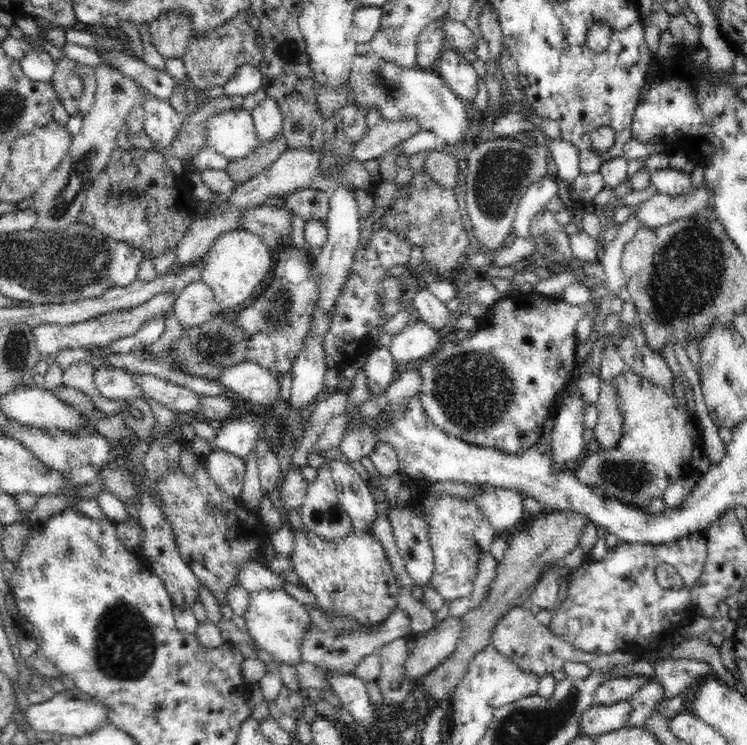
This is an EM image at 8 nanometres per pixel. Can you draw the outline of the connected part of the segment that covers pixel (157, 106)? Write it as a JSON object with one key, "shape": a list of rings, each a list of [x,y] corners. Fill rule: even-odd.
{"shape":[[[150,94],[143,102],[145,110],[143,129],[150,140],[157,144],[157,150],[173,149],[173,142],[183,123],[182,114],[170,105],[168,100],[160,100]]]}

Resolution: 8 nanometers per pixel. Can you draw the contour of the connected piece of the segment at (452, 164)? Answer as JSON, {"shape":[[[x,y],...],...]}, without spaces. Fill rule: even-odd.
{"shape":[[[440,147],[435,148],[422,158],[422,168],[430,179],[443,188],[454,189],[459,180],[458,178],[458,160],[456,156],[442,150]]]}

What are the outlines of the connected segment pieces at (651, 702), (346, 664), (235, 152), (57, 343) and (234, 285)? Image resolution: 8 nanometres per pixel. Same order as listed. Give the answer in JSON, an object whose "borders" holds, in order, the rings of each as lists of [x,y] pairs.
{"borders":[[[[650,678],[649,682],[630,698],[632,713],[628,723],[623,728],[644,725],[664,697],[665,693],[662,685],[656,679]]],[[[396,608],[394,612],[383,620],[377,627],[360,627],[345,635],[336,635],[319,631],[318,627],[310,622],[310,626],[304,630],[303,644],[301,645],[301,656],[303,661],[318,666],[322,671],[328,671],[332,675],[339,673],[353,674],[356,666],[362,658],[376,652],[377,649],[389,644],[400,637],[408,637],[411,630],[408,615],[403,610]]],[[[243,108],[210,116],[204,124],[206,146],[230,161],[248,156],[258,148],[252,113]]],[[[162,292],[162,294],[156,294],[156,296],[152,297],[153,298],[150,298],[146,303],[138,307],[114,311],[86,322],[72,324],[72,326],[41,324],[40,326],[33,327],[35,344],[37,345],[40,357],[46,360],[51,354],[58,356],[60,350],[64,348],[86,348],[92,345],[96,347],[108,346],[108,344],[114,342],[114,340],[136,334],[142,324],[154,319],[156,316],[168,318],[168,316],[175,314],[176,296],[171,292]]],[[[243,229],[232,230],[218,236],[204,256],[206,264],[200,280],[214,291],[221,309],[235,309],[254,294],[274,265],[275,249],[268,247],[255,233]]]]}

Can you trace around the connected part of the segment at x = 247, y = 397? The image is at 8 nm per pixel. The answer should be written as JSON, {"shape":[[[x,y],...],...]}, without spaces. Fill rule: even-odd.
{"shape":[[[250,361],[224,368],[218,382],[243,396],[246,406],[265,410],[278,400],[280,382],[272,371]]]}

